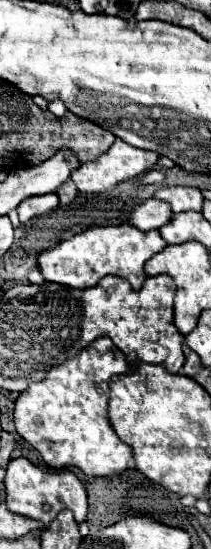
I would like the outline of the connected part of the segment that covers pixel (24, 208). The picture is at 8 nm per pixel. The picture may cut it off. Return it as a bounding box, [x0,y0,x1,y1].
[17,192,59,224]

